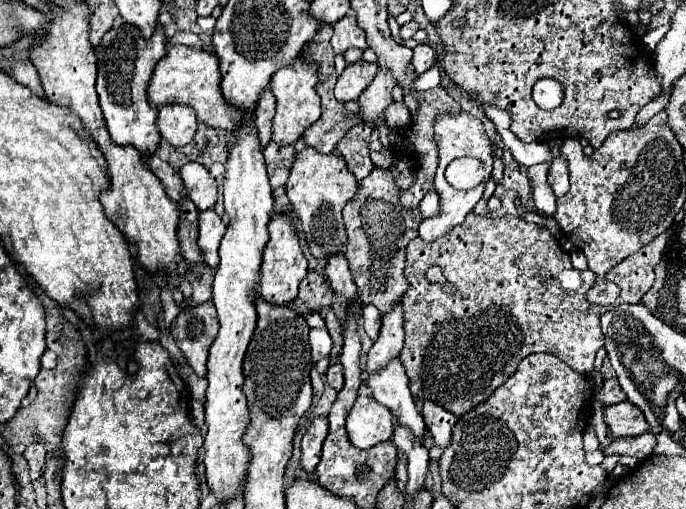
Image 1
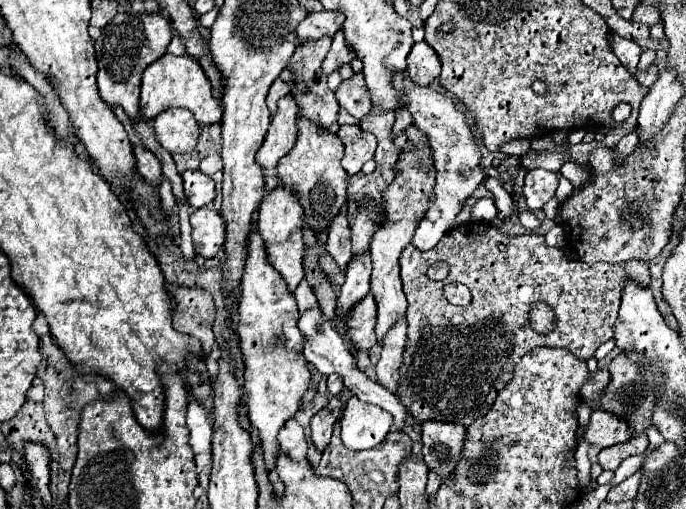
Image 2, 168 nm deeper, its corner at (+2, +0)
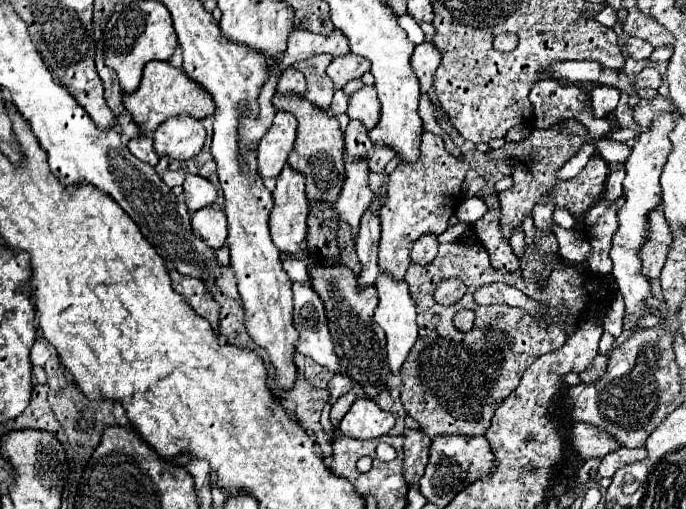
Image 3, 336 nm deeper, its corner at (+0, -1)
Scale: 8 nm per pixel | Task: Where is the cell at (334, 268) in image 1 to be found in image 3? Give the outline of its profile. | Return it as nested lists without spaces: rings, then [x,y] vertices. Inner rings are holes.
[[[349,160],[345,164],[345,184],[341,198],[335,202],[341,220],[351,224],[353,234],[359,232],[359,220],[369,208],[373,192],[369,188],[369,166],[367,160]]]

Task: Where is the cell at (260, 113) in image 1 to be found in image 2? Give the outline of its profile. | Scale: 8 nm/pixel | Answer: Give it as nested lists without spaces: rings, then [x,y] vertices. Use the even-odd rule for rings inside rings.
[[[275,79],[273,85],[271,85],[271,89],[269,89],[269,95],[267,95],[267,105],[269,105],[271,117],[273,117],[275,111],[277,111],[277,101],[279,101],[279,97],[283,97],[283,95],[287,95],[287,93],[289,93],[289,85],[287,85],[285,81],[281,81],[281,79]]]

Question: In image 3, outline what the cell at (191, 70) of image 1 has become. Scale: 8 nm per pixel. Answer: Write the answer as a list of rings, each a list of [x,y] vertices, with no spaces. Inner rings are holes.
[[[159,60],[145,64],[139,88],[133,94],[123,96],[123,106],[129,110],[135,124],[145,134],[155,132],[161,122],[165,122],[171,116],[177,116],[177,114],[189,114],[197,120],[213,114],[211,96],[207,92],[203,92],[203,88],[197,82],[193,82],[183,70],[173,68],[169,62],[159,62]]]

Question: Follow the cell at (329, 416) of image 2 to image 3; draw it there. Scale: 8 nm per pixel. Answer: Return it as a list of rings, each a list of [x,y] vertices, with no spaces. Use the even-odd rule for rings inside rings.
[[[347,392],[345,396],[341,396],[333,406],[331,406],[331,422],[333,422],[333,426],[339,426],[339,422],[341,422],[341,418],[347,414],[347,410],[351,408],[351,404],[355,402],[355,392]]]

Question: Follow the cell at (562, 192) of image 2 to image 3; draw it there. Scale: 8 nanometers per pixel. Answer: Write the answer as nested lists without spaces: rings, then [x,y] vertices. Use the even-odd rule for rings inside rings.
[[[557,208],[555,210],[555,222],[567,230],[573,230],[575,228],[575,218],[565,210],[565,208]]]

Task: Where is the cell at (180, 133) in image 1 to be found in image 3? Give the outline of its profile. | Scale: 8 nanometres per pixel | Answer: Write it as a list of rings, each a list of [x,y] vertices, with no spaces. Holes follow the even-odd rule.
[[[181,114],[165,120],[155,130],[155,152],[175,160],[189,160],[197,156],[205,142],[205,128],[199,120]]]

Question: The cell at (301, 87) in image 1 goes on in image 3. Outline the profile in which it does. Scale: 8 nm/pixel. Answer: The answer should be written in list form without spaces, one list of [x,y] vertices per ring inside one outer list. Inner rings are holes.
[[[277,112],[273,126],[261,138],[257,146],[257,160],[259,160],[259,174],[263,178],[277,178],[283,170],[289,150],[295,144],[297,120],[289,112]]]

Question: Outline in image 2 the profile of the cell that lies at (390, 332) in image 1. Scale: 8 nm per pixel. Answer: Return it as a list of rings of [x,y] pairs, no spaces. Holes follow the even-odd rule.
[[[409,125],[407,139],[409,139],[409,143],[415,145],[415,149],[409,153],[401,153],[401,157],[395,165],[395,173],[397,173],[395,181],[383,193],[383,197],[387,201],[385,203],[385,221],[383,221],[383,227],[373,235],[373,241],[371,241],[371,261],[373,261],[371,293],[379,307],[379,317],[377,317],[377,327],[375,327],[377,345],[383,343],[387,331],[407,313],[407,299],[403,295],[401,279],[399,279],[399,255],[401,255],[403,247],[411,241],[415,227],[423,219],[427,205],[429,205],[429,197],[433,193],[433,185],[435,185],[435,169],[433,169],[427,137],[415,125]]]

